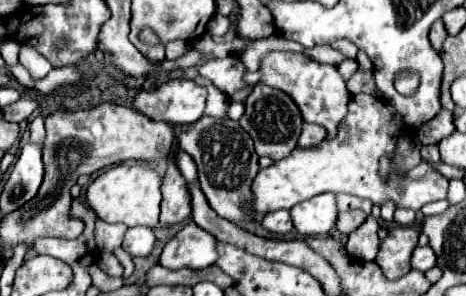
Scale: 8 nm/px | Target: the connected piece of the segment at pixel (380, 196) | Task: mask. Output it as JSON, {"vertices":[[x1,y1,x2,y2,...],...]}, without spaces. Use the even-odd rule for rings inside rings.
{"vertices":[[365,92,353,94,347,106,347,114,339,122,335,138,325,138,311,148,295,148,295,152,291,152,287,158,273,162,269,168,259,172,255,184,251,186,255,192,255,200,251,204,255,220,261,220,263,214,273,210,289,210,295,204,323,192,347,192,359,198,367,198,379,206,393,200,397,208,409,208,415,212,419,212,429,202,447,198,449,180,427,162,407,168,405,172,399,172,397,164,393,162,397,142,405,136,411,136,413,132,415,130,403,122,403,116,391,104,387,104,387,100],[381,156,391,160,387,178,381,178,379,174]]}

